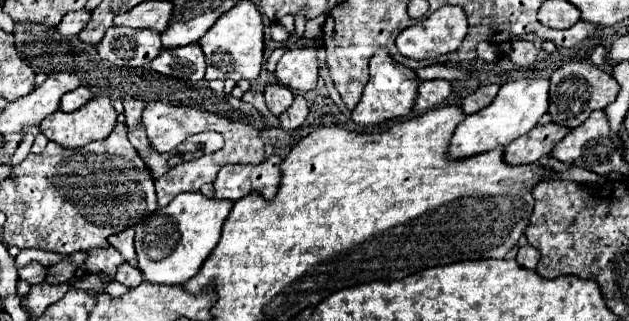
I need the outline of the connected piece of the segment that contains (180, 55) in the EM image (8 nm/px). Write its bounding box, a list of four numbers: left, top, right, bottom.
[152,44,206,82]

